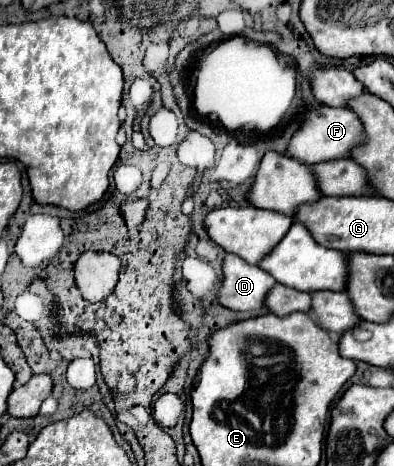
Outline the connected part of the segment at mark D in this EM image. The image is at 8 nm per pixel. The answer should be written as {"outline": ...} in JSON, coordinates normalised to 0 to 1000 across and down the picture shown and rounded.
{"outline":[[[566,547],[566,607],[551,646],[586,667],[647,667],[668,659],[673,629],[698,599],[652,569],[622,564],[612,552]]]}

